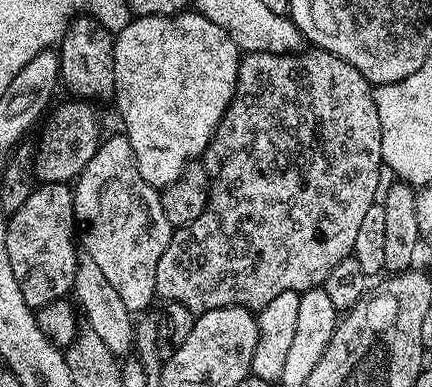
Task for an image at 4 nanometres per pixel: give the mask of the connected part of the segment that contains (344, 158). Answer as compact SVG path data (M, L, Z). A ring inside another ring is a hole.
M311 46L308 49L308 52L248 51L240 59L231 105L225 110L219 125L215 127L215 133L211 135L211 141L201 157L209 181L207 204L201 210L201 214L197 214L197 218L172 231L169 246L165 246L161 262L157 262L155 294L160 301L180 304L196 314L236 306L258 310L282 292L292 290L302 294L310 288L320 287L325 278L329 278L333 266L352 255L353 242L357 242L357 229L361 227L361 221L369 206L373 206L380 195L379 171L384 171L385 168L381 154L381 118L377 118L373 85L356 68L324 48Z

